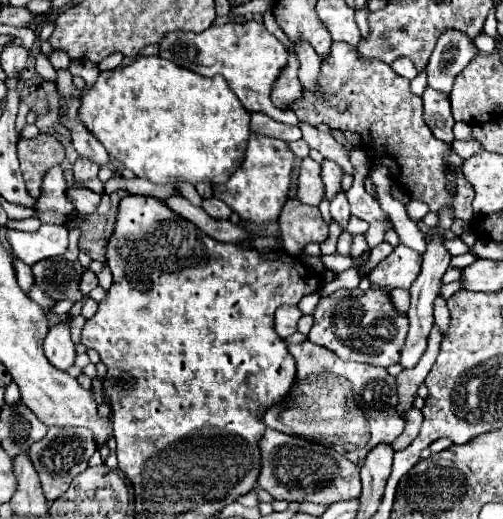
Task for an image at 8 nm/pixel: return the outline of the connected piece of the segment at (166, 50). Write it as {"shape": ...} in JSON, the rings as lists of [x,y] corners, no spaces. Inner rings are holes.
{"shape":[[[248,20],[244,24],[228,22],[224,26],[208,28],[198,34],[196,32],[170,32],[160,42],[160,56],[206,78],[212,78],[216,74],[224,76],[228,86],[232,88],[232,92],[238,96],[240,104],[248,112],[264,112],[272,116],[274,120],[280,120],[290,126],[298,124],[298,118],[294,112],[278,110],[270,100],[274,82],[286,68],[288,52],[260,22],[254,22],[254,20]]]}

